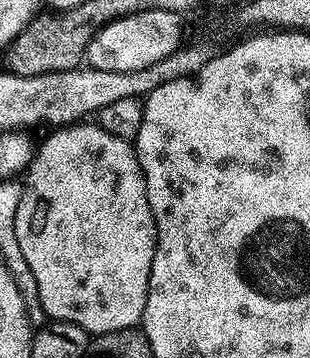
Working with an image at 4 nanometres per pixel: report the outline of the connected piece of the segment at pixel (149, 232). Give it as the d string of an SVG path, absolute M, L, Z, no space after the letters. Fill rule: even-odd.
M97 123L65 125L48 133L51 134L43 142L38 142L35 156L31 158L31 164L25 170L23 194L17 207L17 243L21 247L21 255L25 255L25 263L29 263L29 271L33 271L33 279L37 279L41 307L47 312L50 320L73 323L84 329L88 335L134 329L143 319L145 299L149 291L149 271L153 267L155 254L155 220L149 207L145 175L139 166L134 144L117 139L117 135L109 135L109 131L105 131Z

